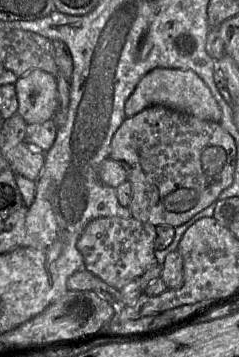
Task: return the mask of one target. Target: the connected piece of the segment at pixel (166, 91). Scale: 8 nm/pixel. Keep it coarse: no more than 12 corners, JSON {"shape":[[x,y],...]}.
{"shape":[[191,70],[147,73],[125,103],[132,117],[162,105],[220,122],[221,109]]}

